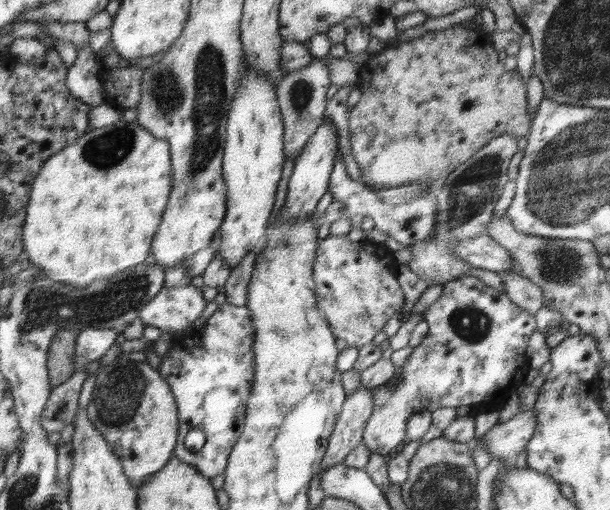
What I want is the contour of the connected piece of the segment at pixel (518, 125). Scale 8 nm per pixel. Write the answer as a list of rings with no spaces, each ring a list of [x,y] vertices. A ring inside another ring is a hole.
[[[458,25],[440,31],[428,32],[419,38],[400,43],[397,47],[383,49],[376,53],[370,61],[363,62],[359,68],[356,87],[359,88],[361,97],[358,103],[348,109],[348,137],[350,137],[350,151],[354,161],[361,169],[363,180],[369,190],[376,191],[381,187],[398,187],[425,182],[441,181],[448,177],[459,165],[470,159],[478,150],[482,149],[494,137],[500,137],[504,133],[514,135],[517,139],[525,137],[531,128],[531,116],[528,114],[528,102],[526,100],[526,86],[520,73],[516,69],[504,68],[504,63],[498,60],[498,54],[494,46],[485,36],[473,27]]]

